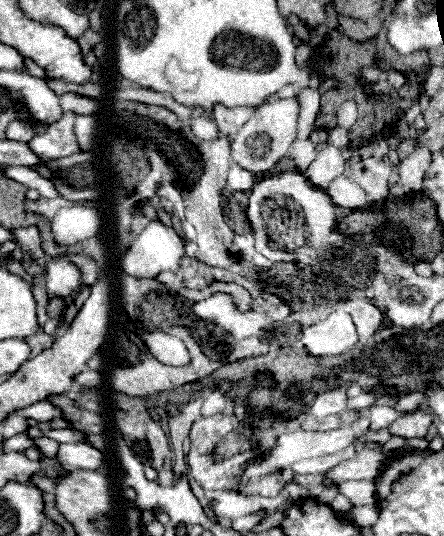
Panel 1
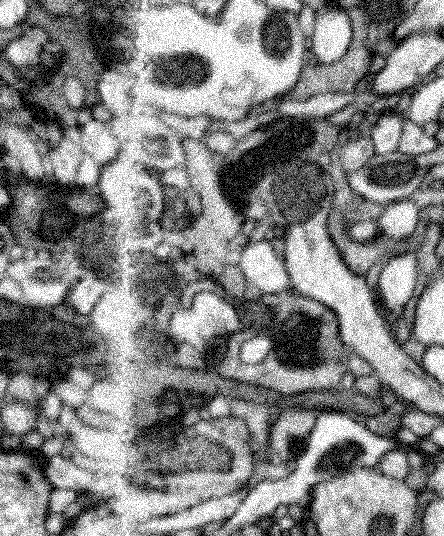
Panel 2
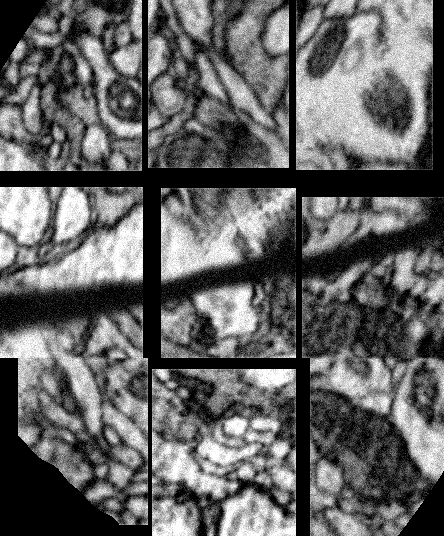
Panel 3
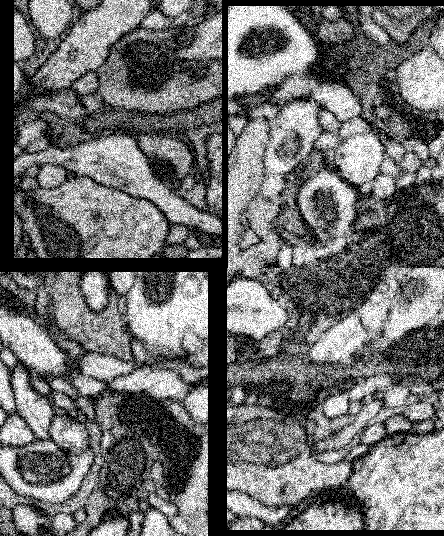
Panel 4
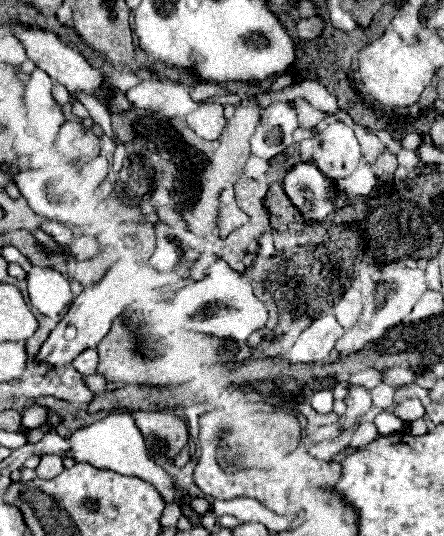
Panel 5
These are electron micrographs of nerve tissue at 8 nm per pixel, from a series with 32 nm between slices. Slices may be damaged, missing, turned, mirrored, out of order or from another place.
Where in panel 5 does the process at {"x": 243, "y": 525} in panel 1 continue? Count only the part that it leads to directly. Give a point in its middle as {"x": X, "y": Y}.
{"x": 242, "y": 535}

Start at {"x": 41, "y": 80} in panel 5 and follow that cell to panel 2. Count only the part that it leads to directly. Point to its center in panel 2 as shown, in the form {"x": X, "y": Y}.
{"x": 386, "y": 131}

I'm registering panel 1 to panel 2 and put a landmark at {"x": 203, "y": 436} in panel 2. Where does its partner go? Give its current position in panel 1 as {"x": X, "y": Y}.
{"x": 227, "y": 428}

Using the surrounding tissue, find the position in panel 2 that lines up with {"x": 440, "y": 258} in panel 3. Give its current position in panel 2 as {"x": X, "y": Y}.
{"x": 41, "y": 128}

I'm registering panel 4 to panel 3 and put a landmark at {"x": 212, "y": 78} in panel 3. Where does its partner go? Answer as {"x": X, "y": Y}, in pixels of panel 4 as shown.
{"x": 82, "y": 381}

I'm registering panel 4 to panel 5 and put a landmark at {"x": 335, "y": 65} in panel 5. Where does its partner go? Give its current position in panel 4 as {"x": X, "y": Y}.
{"x": 363, "y": 75}

